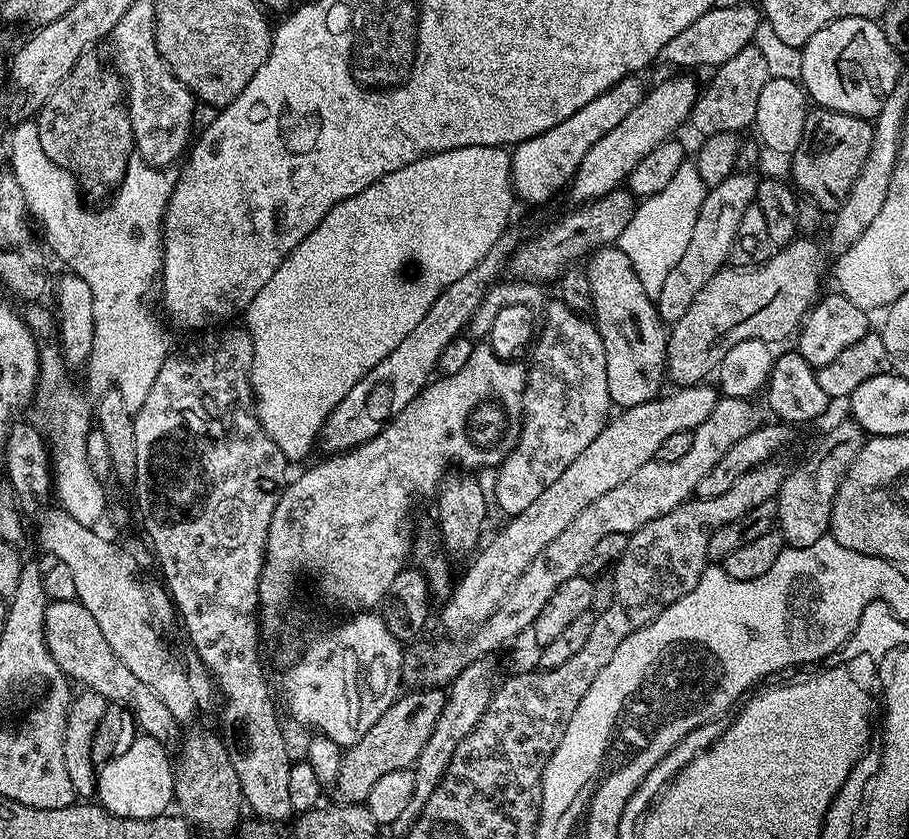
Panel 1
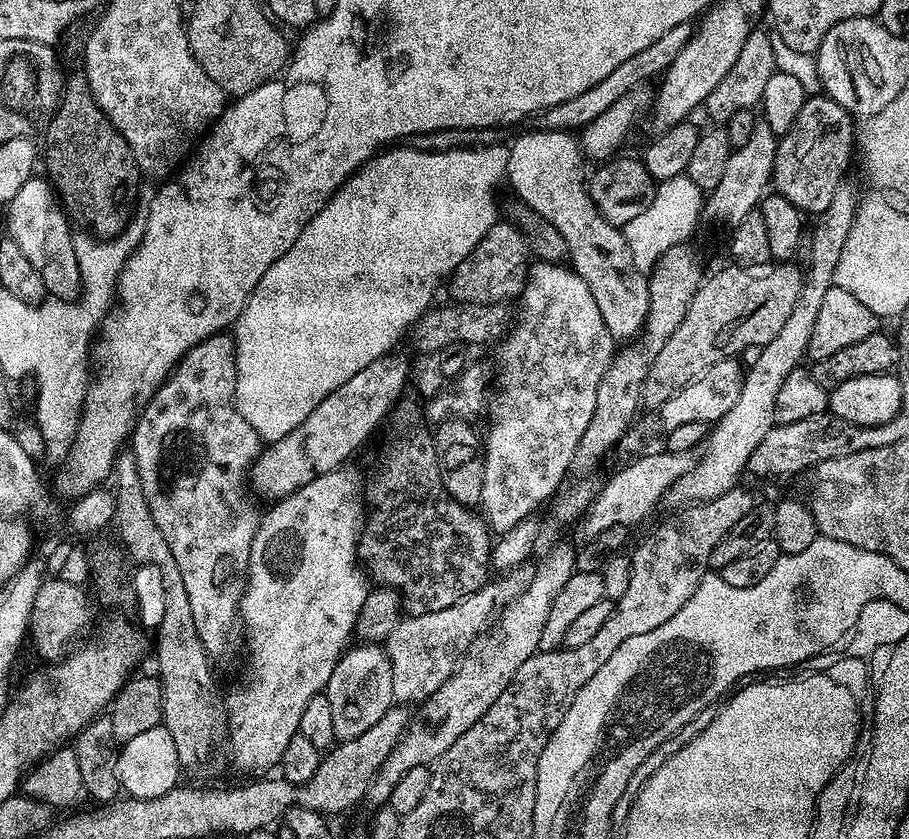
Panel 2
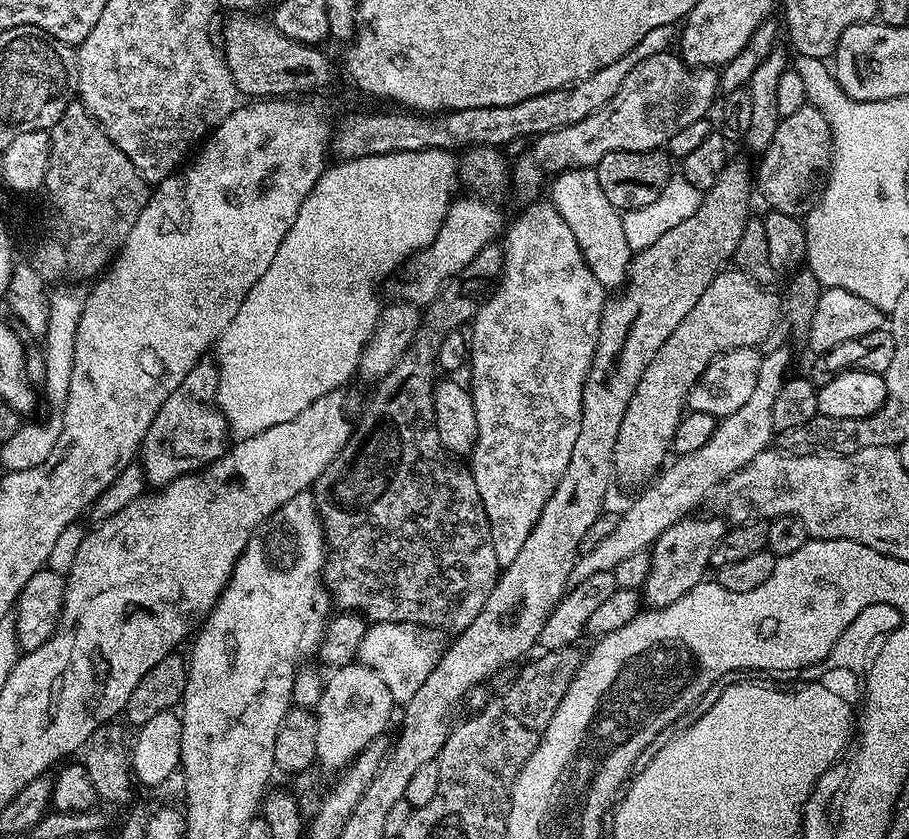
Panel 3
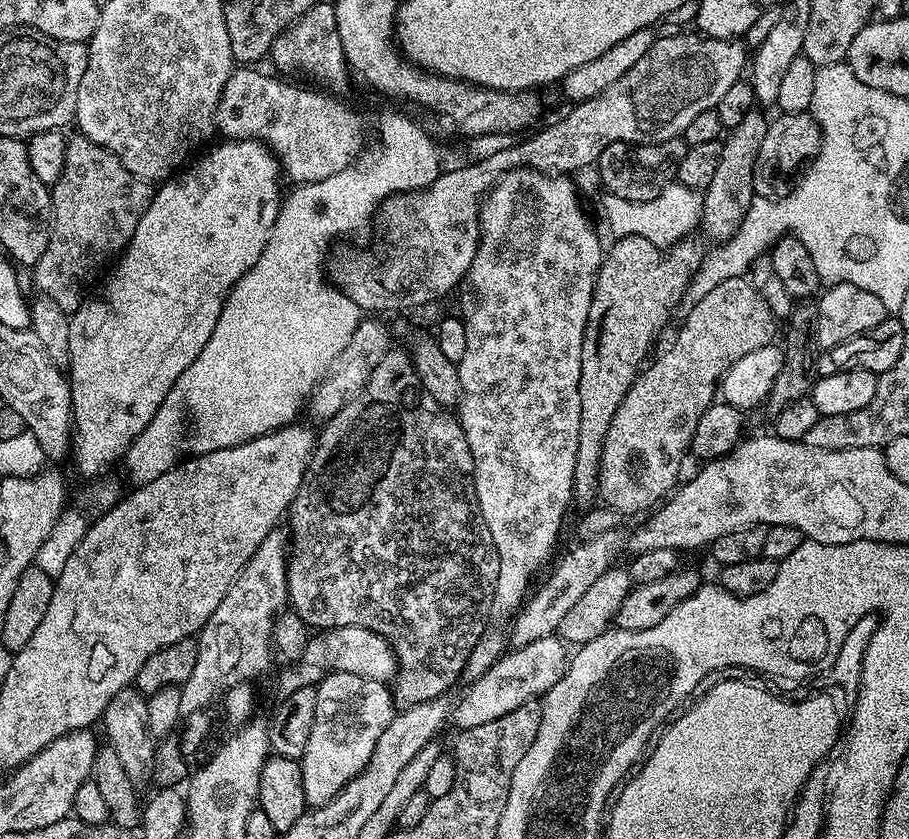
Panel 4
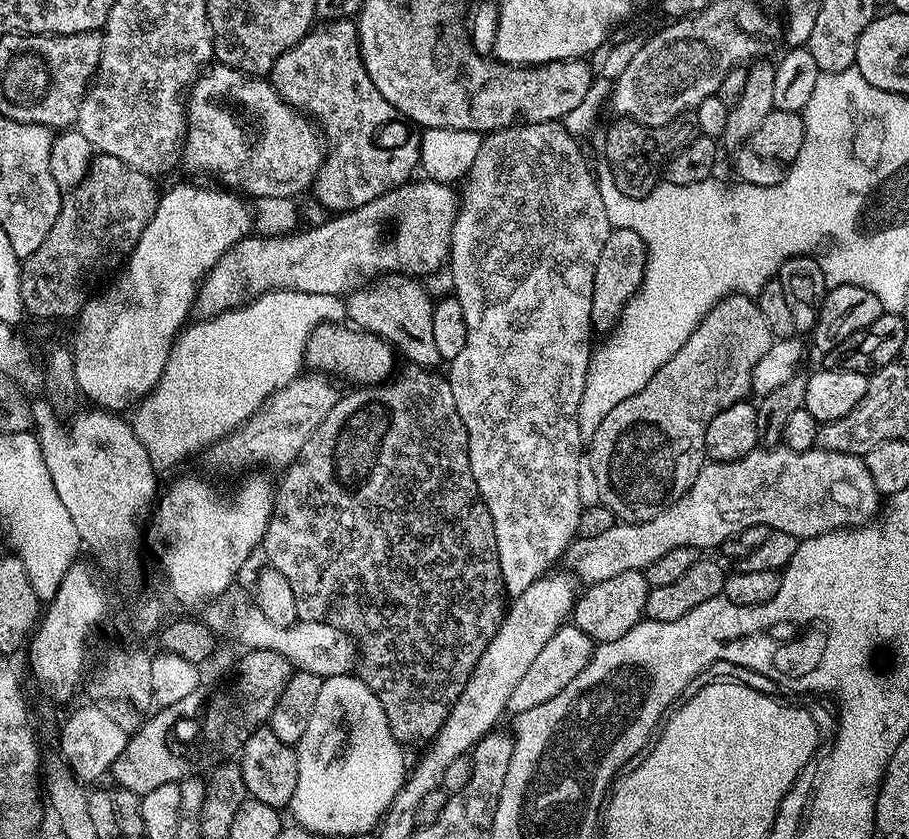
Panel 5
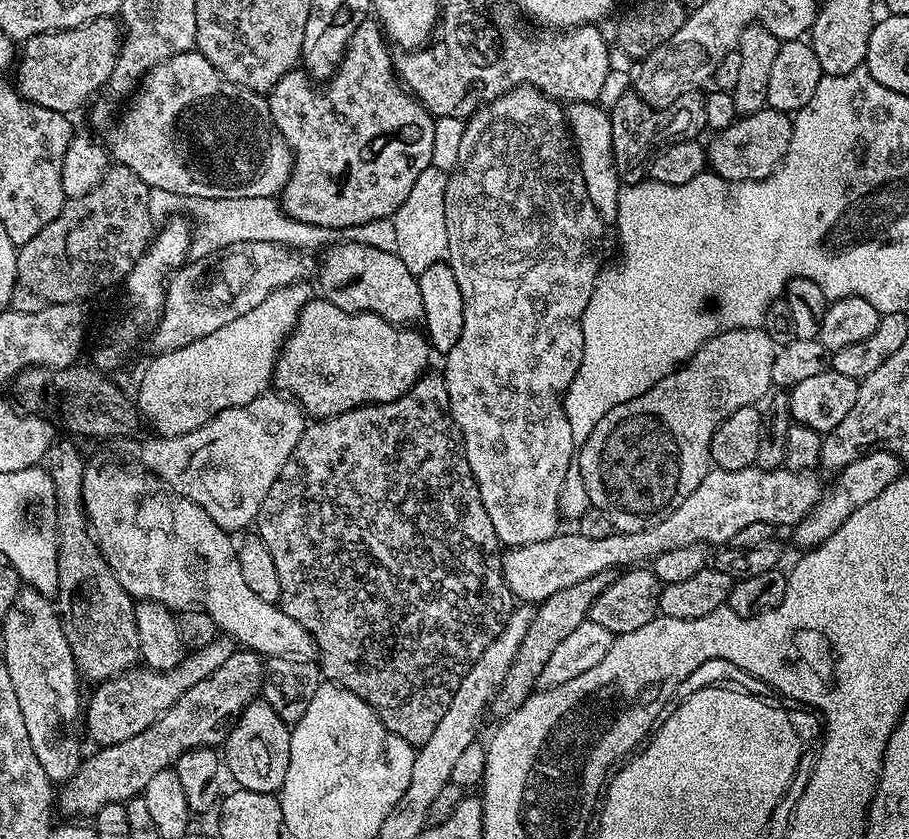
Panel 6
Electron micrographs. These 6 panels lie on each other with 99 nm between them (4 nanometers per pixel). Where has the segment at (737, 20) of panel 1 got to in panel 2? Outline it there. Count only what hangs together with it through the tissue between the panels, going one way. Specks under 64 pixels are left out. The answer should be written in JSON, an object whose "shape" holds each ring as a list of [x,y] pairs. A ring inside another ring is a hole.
{"shape":[[[691,23],[679,24],[673,26],[671,30],[666,30],[662,34],[662,38],[658,38],[658,42],[646,46],[646,50],[638,50],[638,54],[634,54],[634,58],[626,58],[626,62],[622,62],[622,66],[618,66],[607,78],[602,78],[602,82],[590,86],[590,90],[578,94],[575,98],[570,98],[567,102],[562,102],[558,106],[550,106],[545,112],[539,113],[539,127],[541,129],[560,128],[564,132],[584,129],[587,124],[592,124],[599,116],[606,114],[606,110],[610,110],[610,106],[614,106],[614,102],[618,102],[622,97],[636,90],[632,88],[638,87],[643,80],[654,79],[653,81],[655,81],[657,78],[663,77],[665,70],[674,62],[674,58],[678,58],[678,54],[682,54],[682,50],[690,42],[693,31]]]}

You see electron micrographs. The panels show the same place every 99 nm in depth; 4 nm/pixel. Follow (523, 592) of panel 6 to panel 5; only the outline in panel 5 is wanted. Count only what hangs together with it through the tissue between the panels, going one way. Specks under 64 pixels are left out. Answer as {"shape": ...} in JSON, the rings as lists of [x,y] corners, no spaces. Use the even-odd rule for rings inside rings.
{"shape":[[[757,446],[753,452],[746,454],[737,460],[730,462],[722,462],[721,464],[715,462],[705,463],[704,467],[700,469],[698,478],[694,478],[694,482],[690,486],[690,490],[683,492],[680,497],[671,504],[667,504],[664,509],[658,514],[654,514],[651,520],[643,520],[637,524],[631,522],[612,522],[609,528],[601,530],[597,536],[592,536],[589,540],[577,538],[572,541],[568,546],[566,553],[566,561],[568,560],[567,567],[574,573],[577,581],[583,582],[585,585],[597,584],[598,582],[606,582],[606,578],[615,578],[618,574],[626,574],[626,570],[634,570],[635,572],[641,571],[646,566],[650,566],[650,562],[655,562],[657,558],[662,558],[662,554],[667,554],[670,550],[675,550],[678,546],[690,546],[697,550],[703,548],[716,548],[719,549],[729,538],[738,535],[742,530],[746,530],[746,526],[766,526],[773,532],[781,532],[782,534],[794,534],[796,539],[808,540],[812,536],[818,534],[826,534],[827,532],[836,532],[840,528],[854,528],[863,526],[875,519],[882,508],[882,497],[880,492],[874,486],[874,478],[870,474],[870,470],[864,464],[860,456],[854,454],[846,454],[845,452],[831,452],[825,448],[811,448],[805,452],[795,452],[783,446],[774,448],[765,448]]]}

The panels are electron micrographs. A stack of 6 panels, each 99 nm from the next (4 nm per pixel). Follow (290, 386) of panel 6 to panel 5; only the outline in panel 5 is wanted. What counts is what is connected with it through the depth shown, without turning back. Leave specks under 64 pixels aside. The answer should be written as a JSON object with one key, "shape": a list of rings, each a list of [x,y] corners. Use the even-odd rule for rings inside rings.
{"shape":[[[344,322],[318,325],[308,335],[306,350],[304,351],[304,362],[309,369],[315,370],[317,373],[327,374],[332,378],[341,376],[342,379],[349,380],[352,386],[371,386],[385,383],[393,375],[392,367],[395,366],[396,360],[398,361],[397,353],[392,345],[387,344],[382,337],[375,336],[372,332],[365,332],[355,326],[349,326]]]}

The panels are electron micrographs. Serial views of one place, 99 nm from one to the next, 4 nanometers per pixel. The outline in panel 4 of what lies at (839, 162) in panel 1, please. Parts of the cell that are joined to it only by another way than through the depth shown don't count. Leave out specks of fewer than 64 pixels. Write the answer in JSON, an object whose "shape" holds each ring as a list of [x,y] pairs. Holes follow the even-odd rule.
{"shape":[[[790,113],[777,117],[777,120],[773,119],[769,123],[766,138],[762,138],[762,146],[758,150],[752,179],[752,190],[756,196],[787,196],[793,187],[794,177],[820,152],[820,124],[811,114]]]}

